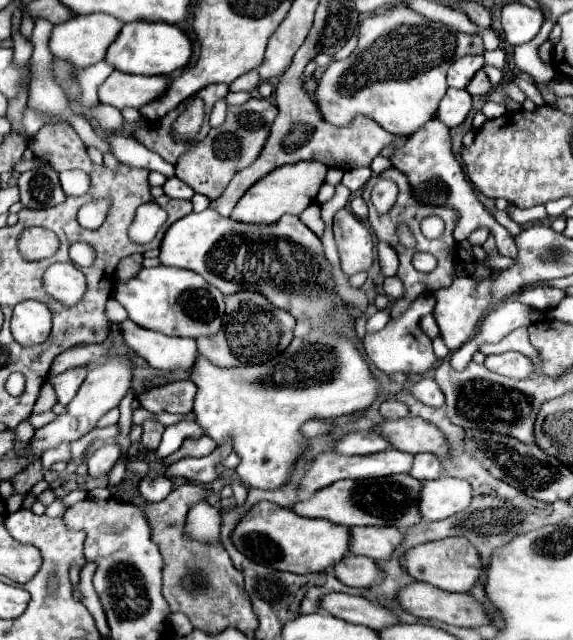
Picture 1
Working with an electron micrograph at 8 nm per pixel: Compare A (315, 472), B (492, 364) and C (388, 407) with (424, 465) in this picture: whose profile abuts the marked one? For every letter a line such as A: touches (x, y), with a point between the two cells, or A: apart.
A: touches (411, 463)
B: apart
C: apart

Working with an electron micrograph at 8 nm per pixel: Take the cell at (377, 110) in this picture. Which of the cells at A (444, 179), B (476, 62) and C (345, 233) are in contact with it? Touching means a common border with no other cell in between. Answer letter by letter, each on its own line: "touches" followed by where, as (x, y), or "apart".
A: touches (421, 127)
B: touches (455, 61)
C: apart

